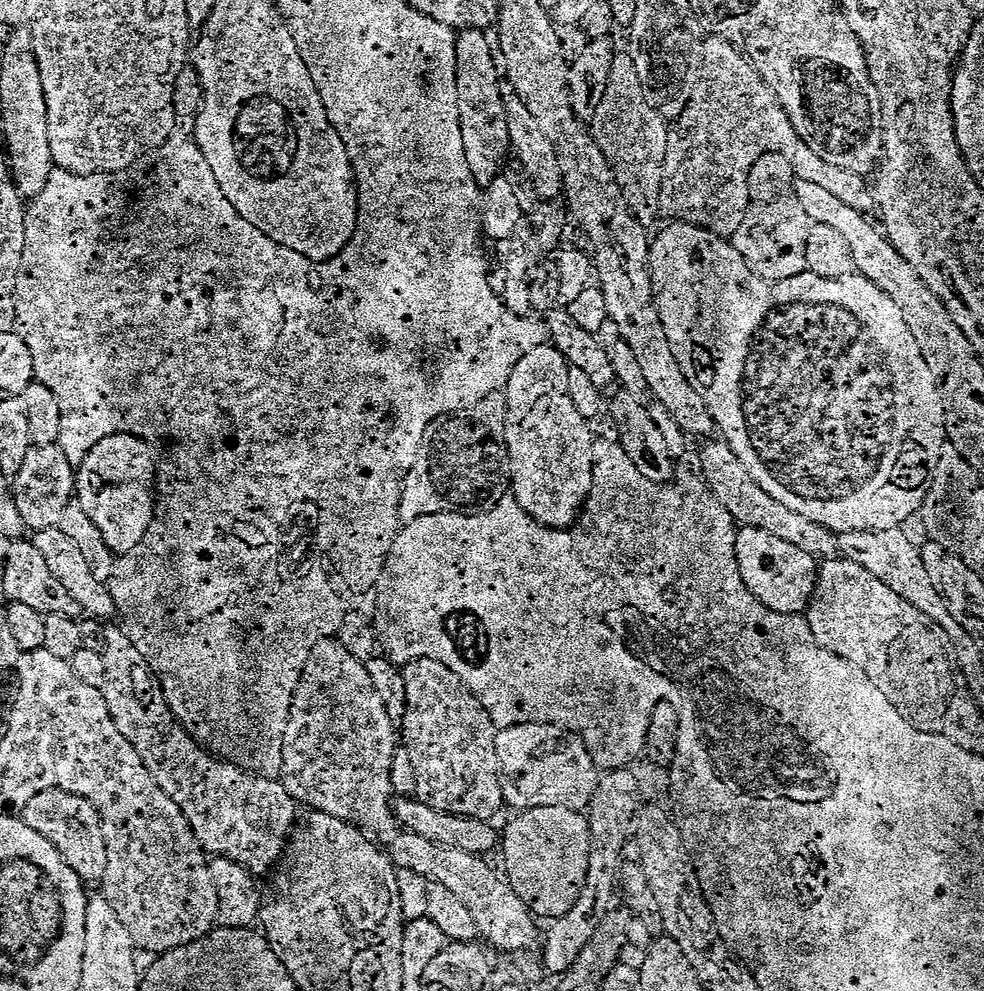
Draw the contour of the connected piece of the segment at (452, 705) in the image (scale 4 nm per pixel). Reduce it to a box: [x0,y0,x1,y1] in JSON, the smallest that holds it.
[402,658,505,821]

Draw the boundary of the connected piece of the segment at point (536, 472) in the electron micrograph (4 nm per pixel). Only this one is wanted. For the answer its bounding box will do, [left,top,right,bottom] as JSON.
[502,343,597,528]

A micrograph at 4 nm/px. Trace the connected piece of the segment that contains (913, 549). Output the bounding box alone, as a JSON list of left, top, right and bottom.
[834,527,965,642]

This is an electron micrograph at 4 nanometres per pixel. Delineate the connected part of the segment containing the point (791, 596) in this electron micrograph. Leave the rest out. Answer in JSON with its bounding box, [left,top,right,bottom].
[735,527,817,616]

